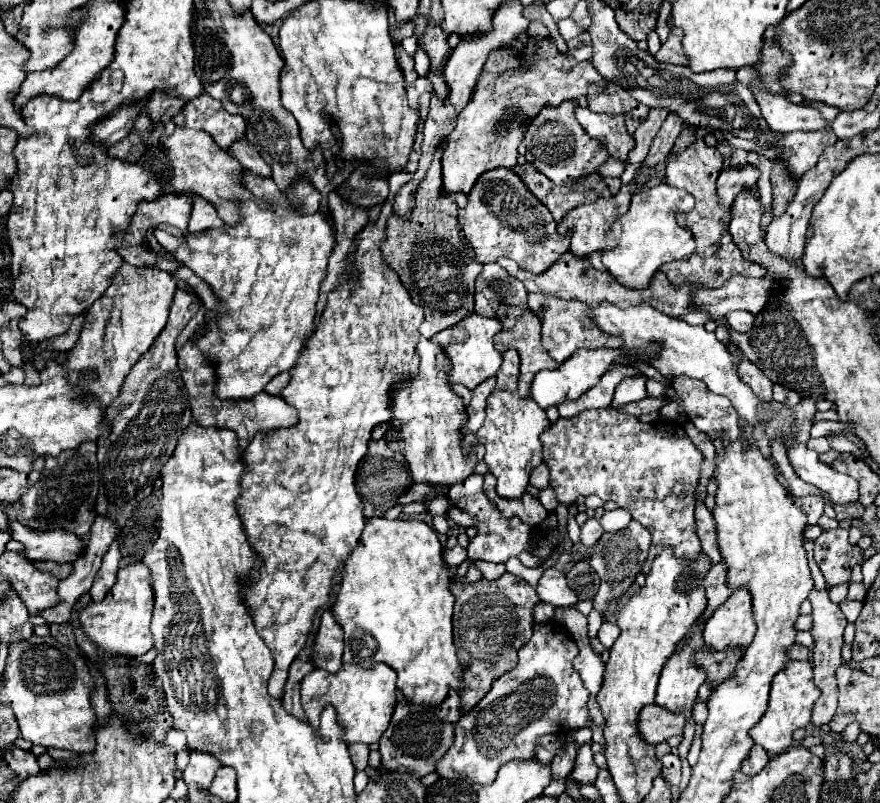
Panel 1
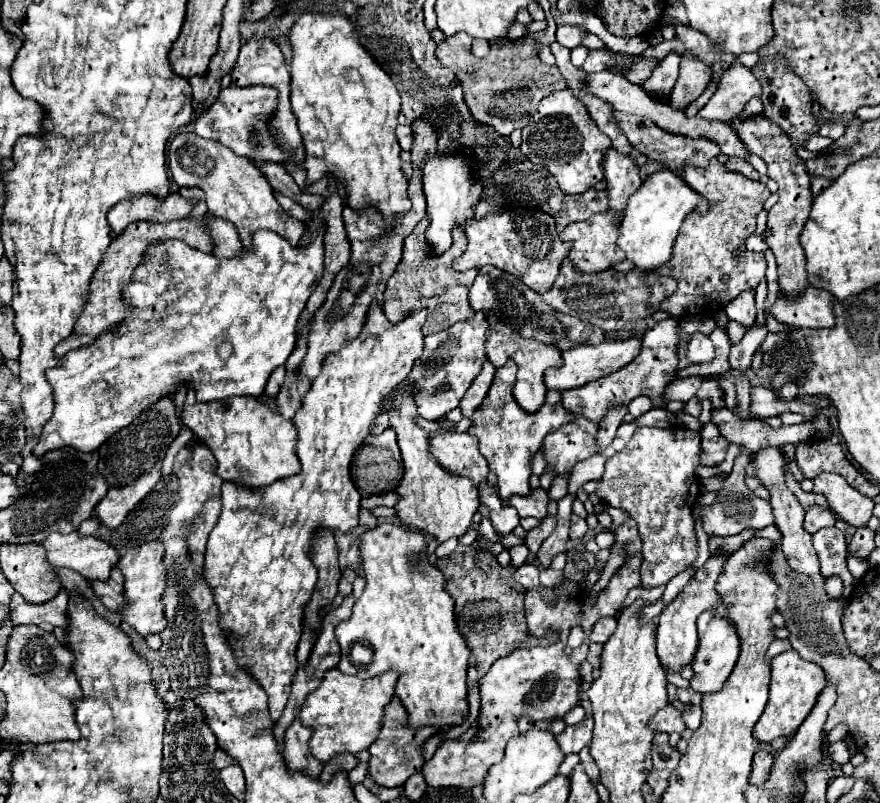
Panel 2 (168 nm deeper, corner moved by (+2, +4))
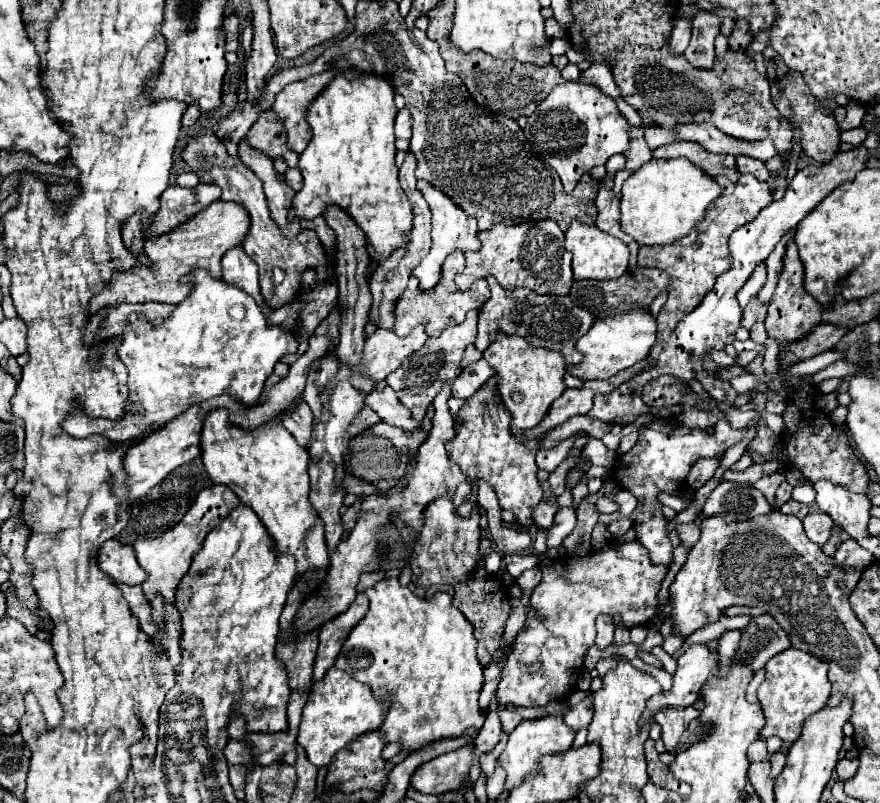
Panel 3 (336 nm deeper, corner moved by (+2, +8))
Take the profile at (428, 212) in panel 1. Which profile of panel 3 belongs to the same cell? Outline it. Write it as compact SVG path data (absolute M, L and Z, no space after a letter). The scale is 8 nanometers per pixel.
M454 251L442 265L442 277L438 281L438 285L432 289L432 291L422 291L416 277L412 275L410 281L408 281L408 287L406 291L402 293L402 297L394 303L394 333L396 335L408 335L408 331L414 327L414 325L420 325L424 323L426 325L426 333L430 337L438 337L446 327L450 325L458 325L466 319L466 313L470 309L480 309L480 305L488 299L488 283L486 281L474 281L472 287L464 293L458 289L458 285L454 283L454 277L458 271L464 269L464 253L462 251Z

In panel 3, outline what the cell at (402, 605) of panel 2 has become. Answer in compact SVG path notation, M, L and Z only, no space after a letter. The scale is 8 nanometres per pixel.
M384 577L382 581L378 581L374 587L368 587L366 591L366 597L370 601L370 607L368 607L368 613L358 621L358 625L350 631L346 643L344 643L344 649L340 651L338 659L336 659L336 667L344 669L346 673L350 673L356 681L362 681L366 685L372 687L372 691L378 695L378 699L388 699L390 701L390 709L384 717L384 723L382 723L382 733L388 737L386 743L390 741L400 741L402 743L402 749L408 749L408 751L418 751L422 749L424 745L432 743L432 741L438 741L438 739L444 739L444 737L460 737L460 735L466 735L468 727L476 727L478 731L482 729L482 723L484 723L484 717L482 717L482 711L478 707L478 693L482 689L482 665L478 663L476 659L476 639L472 635L472 625L470 621L460 613L460 609L456 609L452 605L452 595L450 593L434 593L432 597L418 597L414 595L408 587L404 587L398 577Z

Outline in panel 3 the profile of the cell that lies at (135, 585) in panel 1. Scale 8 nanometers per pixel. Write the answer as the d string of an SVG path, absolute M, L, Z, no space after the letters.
M212 485L206 487L204 491L200 491L200 495L196 497L196 501L192 503L192 507L188 509L188 513L182 517L182 521L174 527L170 527L164 535L154 537L154 539L138 539L132 547L136 553L136 559L140 563L140 567L148 573L148 579L142 583L142 589L148 597L148 601L152 601L154 597L162 597L166 603L174 605L174 595L176 595L176 587L180 585L180 579L188 573L192 557L198 553L198 549L202 547L204 537L216 527L220 525L220 521L228 515L230 509L234 509L240 503L240 499L224 485Z

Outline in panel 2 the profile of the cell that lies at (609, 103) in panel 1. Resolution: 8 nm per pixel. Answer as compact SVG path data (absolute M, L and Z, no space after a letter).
M614 111L614 119L616 119L616 125L626 133L628 141L642 155L646 155L650 161L660 161L662 165L668 165L670 171L680 171L686 165L692 165L692 167L708 167L710 159L714 159L714 157L720 155L720 147L716 143L706 141L706 139L690 139L690 137L680 137L680 135L664 133L658 125L654 125L646 117L636 117L636 115L630 115L630 113Z

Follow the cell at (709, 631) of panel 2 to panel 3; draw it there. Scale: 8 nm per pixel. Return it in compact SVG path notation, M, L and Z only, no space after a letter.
M690 645L684 655L678 659L678 671L674 675L672 689L660 693L648 701L648 719L660 707L690 707L700 697L700 691L710 675L718 673L718 651L712 651L708 645Z

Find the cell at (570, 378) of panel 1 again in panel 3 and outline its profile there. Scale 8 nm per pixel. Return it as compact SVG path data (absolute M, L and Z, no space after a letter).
M628 311L618 313L616 317L606 317L602 321L596 321L590 331L578 339L576 351L584 357L580 363L566 365L566 371L578 379L590 381L590 379L610 379L622 369L632 367L638 361L644 361L656 343L656 319L648 311Z

